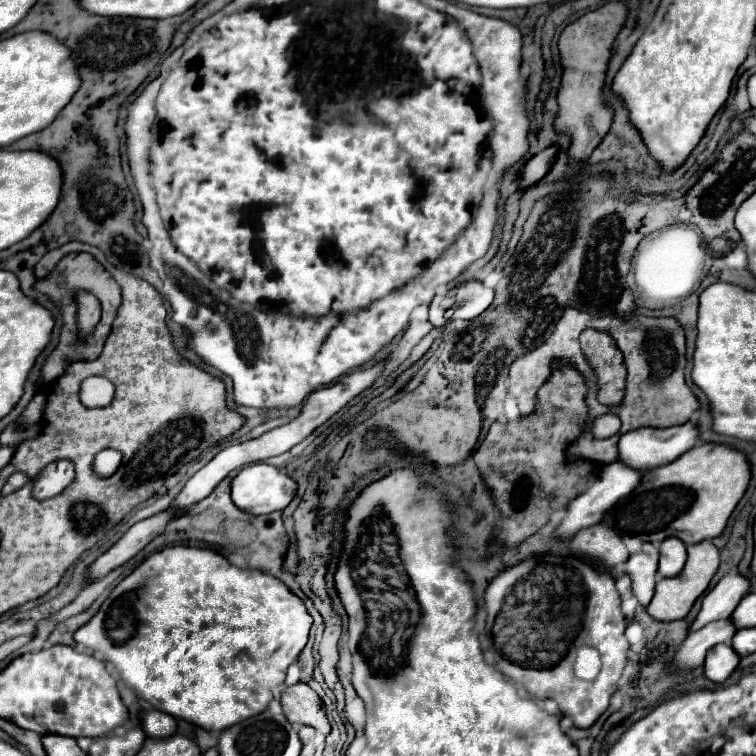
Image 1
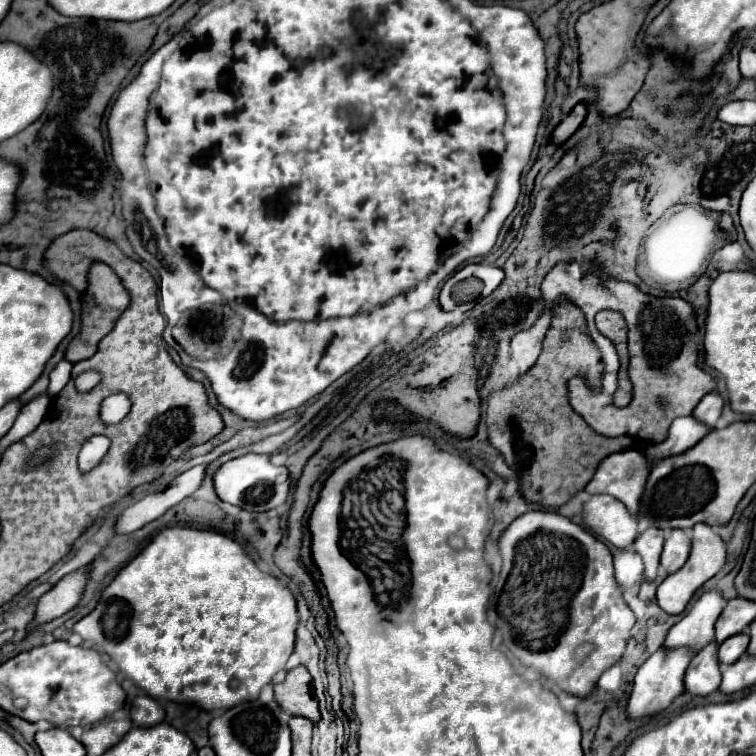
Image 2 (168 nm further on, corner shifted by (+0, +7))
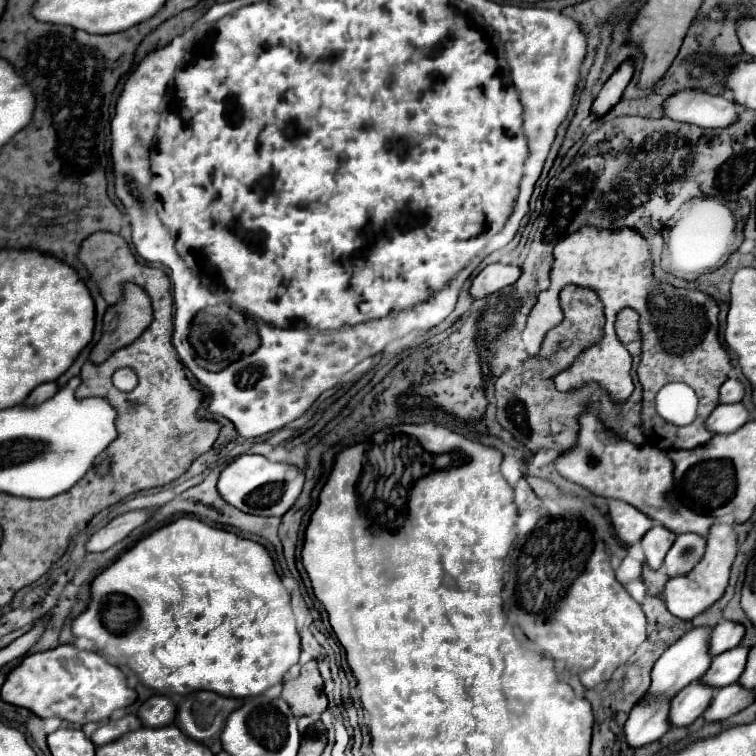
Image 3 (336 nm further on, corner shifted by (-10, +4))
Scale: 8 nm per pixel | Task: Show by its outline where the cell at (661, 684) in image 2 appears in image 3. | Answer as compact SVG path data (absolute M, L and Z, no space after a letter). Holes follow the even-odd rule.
M668 700L634 706L624 726L626 744L632 748L642 748L660 740L668 732L668 708Z

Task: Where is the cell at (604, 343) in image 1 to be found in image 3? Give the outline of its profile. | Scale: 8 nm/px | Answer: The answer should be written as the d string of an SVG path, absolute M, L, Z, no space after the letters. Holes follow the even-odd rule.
M566 286L562 290L562 310L564 320L556 324L556 328L548 330L542 340L542 348L534 358L528 358L516 368L506 368L496 380L496 400L498 400L498 422L526 448L558 448L564 452L574 446L578 436L578 414L584 410L592 410L604 422L608 432L620 436L634 444L642 445L647 438L637 425L641 425L642 386L637 376L637 368L641 361L641 333L639 314L634 310L622 310L616 318L616 334L618 340L630 352L633 363L631 375L636 388L624 404L614 404L609 394L599 385L589 383L571 392L560 392L554 384L554 376L568 368L580 352L590 348L602 338L604 328L604 306L596 292L584 286Z

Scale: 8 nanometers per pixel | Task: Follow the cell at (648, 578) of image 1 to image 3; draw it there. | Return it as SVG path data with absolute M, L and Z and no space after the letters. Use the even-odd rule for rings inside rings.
M660 524L644 534L644 538L640 542L642 542L644 554L646 554L646 564L650 568L658 570L662 566L664 556L668 552L668 548L672 546L672 540L676 540L676 534L672 534L668 528L664 528Z

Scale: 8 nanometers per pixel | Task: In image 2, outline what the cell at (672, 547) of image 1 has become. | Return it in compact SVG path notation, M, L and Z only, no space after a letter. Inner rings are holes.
M670 529L666 533L666 543L664 543L664 551L662 551L662 567L668 573L678 571L690 553L690 535L684 529Z

